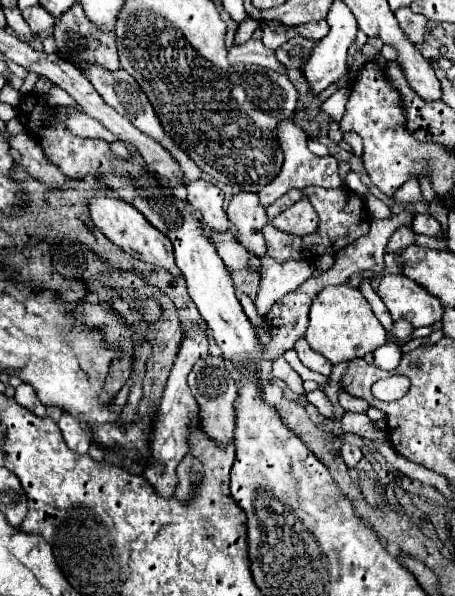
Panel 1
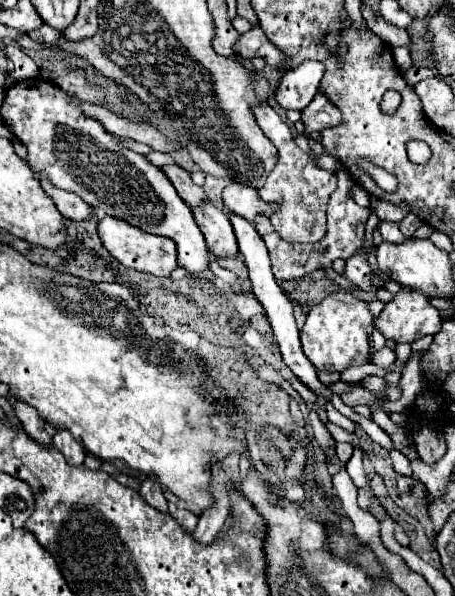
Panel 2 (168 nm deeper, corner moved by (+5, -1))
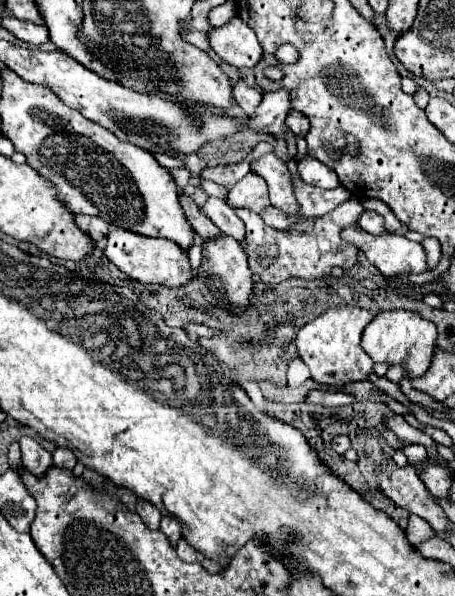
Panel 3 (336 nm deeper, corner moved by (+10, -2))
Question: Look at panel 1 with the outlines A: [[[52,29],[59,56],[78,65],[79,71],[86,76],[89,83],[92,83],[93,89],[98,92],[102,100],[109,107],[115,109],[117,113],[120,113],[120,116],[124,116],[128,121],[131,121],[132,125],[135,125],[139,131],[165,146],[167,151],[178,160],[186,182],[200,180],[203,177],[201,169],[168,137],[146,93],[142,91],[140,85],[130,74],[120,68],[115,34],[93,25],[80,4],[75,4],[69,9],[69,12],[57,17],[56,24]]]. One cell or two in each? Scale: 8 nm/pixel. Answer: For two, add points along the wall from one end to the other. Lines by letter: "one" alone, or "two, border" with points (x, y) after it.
A: two, border (78, 65), (80, 63), (95, 63), (112, 70), (119, 68)

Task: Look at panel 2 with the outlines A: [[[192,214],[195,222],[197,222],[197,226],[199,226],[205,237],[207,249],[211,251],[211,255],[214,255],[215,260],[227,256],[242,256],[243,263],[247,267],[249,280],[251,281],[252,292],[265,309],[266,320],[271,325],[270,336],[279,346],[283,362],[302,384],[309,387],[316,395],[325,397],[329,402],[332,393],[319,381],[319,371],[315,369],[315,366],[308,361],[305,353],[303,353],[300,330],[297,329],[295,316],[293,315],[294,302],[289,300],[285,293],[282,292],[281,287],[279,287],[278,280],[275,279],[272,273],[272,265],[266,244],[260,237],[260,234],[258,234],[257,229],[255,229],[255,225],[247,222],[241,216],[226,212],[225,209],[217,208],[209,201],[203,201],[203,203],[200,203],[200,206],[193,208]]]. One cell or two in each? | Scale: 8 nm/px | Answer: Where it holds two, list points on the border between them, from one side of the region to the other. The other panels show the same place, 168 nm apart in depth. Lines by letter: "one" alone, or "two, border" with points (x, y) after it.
A: two, border (228, 212), (228, 220), (232, 226), (239, 254)

